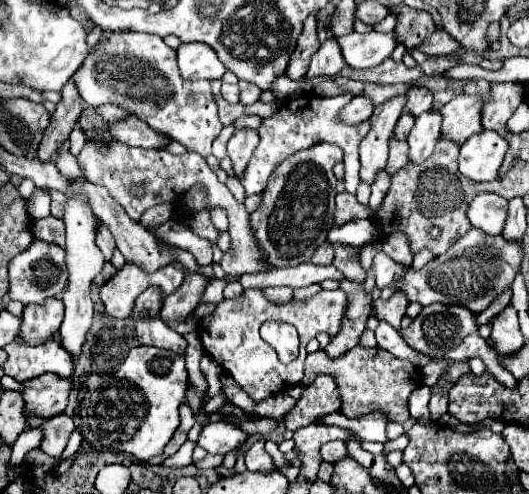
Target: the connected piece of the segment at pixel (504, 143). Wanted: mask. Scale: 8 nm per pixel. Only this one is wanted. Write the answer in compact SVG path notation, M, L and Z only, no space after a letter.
M481 131L461 145L459 173L473 181L493 181L503 165L509 141L497 131Z

